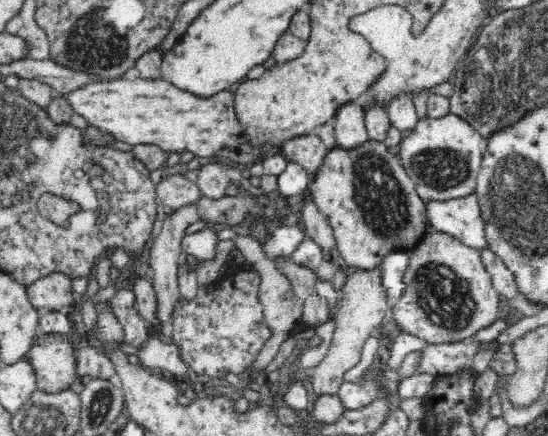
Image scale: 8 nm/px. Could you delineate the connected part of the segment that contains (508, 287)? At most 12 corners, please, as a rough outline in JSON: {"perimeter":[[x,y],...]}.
{"perimeter":[[480,249],[492,285],[506,299],[522,297],[514,274],[495,251]]}

